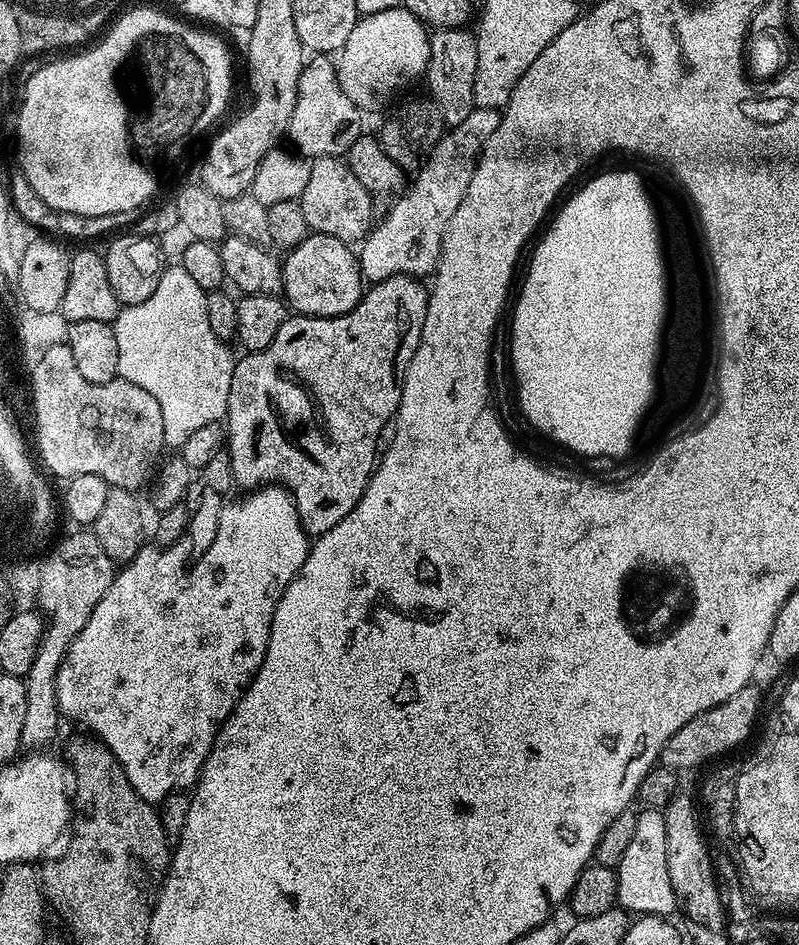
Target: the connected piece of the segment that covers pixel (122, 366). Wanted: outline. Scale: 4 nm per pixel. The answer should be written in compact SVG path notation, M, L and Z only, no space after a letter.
M183 266L165 267L158 278L158 286L146 302L121 307L112 324L118 338L119 379L142 386L146 394L154 394L158 406L162 406L162 426L164 443L169 449L179 449L194 430L201 429L216 421L223 421L228 410L230 398L230 378L236 369L236 360L229 345L220 340L214 330L210 330L210 318L206 318L206 298L208 293Z

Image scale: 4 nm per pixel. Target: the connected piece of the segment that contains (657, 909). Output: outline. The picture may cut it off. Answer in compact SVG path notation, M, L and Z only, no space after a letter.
M644 810L639 813L634 838L615 870L616 898L619 907L625 912L668 918L672 916L672 911L677 911L678 897L670 882L670 870L666 862L666 822L663 811Z

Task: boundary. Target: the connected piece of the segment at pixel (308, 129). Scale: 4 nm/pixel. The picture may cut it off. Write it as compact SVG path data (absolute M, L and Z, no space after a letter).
M320 54L309 59L302 70L298 82L298 98L294 106L294 114L290 114L286 136L287 139L292 139L293 145L291 144L291 147L305 158L317 156L343 157L347 153L348 147L362 135L360 116L362 116L361 109L357 108L354 102L350 102L350 98L346 98L346 94L338 82L335 63L327 55Z

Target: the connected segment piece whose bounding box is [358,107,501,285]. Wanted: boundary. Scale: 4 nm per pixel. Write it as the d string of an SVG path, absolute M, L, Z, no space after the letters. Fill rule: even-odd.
M475 107L462 122L451 125L434 145L415 173L416 181L413 184L411 181L410 186L393 199L387 214L362 241L364 249L359 249L358 259L360 271L369 285L399 274L428 278L435 273L444 245L444 232L450 218L454 218L454 210L458 210L462 198L466 198L470 178L474 178L486 142L490 134L498 130L500 114L499 108Z

